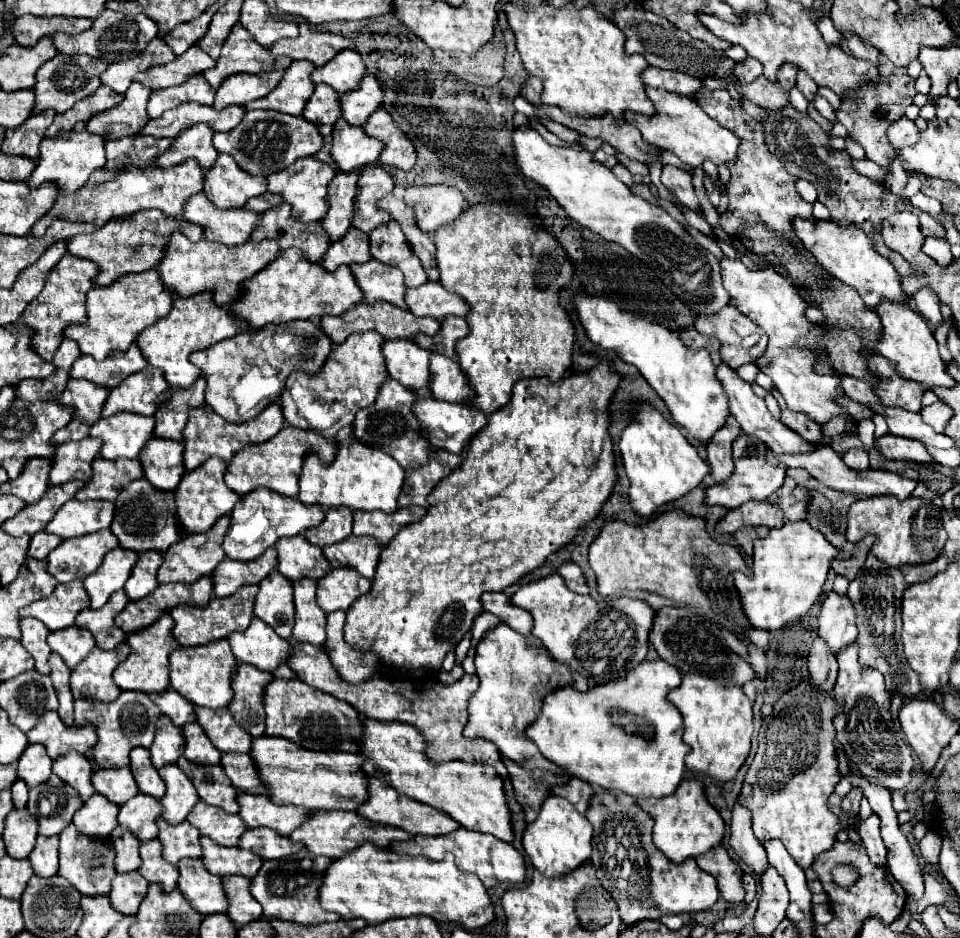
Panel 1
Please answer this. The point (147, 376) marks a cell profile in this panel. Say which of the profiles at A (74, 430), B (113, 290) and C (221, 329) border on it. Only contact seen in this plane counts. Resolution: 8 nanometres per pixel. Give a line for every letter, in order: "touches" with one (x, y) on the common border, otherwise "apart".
A: touches (103, 404)
B: apart
C: touches (162, 372)

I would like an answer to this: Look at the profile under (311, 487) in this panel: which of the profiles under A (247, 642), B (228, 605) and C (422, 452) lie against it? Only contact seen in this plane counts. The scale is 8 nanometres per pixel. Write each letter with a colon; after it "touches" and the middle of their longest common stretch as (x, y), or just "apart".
A: apart
B: apart
C: touches (380, 450)

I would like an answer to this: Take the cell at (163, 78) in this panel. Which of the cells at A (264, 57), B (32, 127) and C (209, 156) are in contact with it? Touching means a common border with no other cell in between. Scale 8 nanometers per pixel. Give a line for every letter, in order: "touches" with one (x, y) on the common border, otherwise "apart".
A: touches (209, 68)
B: apart
C: apart

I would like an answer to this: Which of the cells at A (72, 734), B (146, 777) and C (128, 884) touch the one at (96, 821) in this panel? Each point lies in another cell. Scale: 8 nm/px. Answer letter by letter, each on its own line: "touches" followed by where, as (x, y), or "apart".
A: apart
B: apart
C: apart

